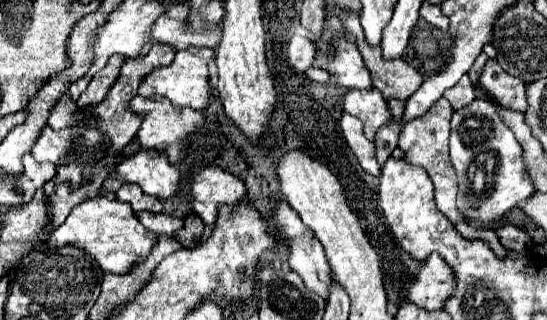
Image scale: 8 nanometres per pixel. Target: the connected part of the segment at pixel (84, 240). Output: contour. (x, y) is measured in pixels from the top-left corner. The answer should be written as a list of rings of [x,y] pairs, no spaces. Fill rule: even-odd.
[[[96,197],[82,201],[76,205],[66,221],[52,231],[48,239],[48,247],[60,247],[60,245],[76,245],[90,253],[104,273],[128,273],[132,265],[142,263],[144,257],[150,255],[152,247],[158,243],[158,235],[148,231],[138,217],[132,213],[132,207],[128,203],[122,203],[114,197]]]

